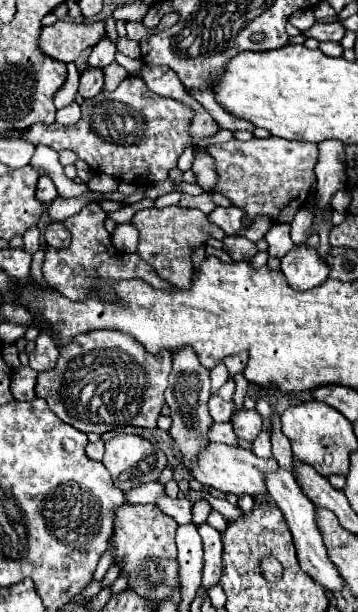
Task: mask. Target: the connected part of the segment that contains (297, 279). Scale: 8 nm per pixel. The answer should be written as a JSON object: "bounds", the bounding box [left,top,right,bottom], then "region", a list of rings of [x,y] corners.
{"bounds":[281,243,329,289],"region":[[[305,243],[293,247],[281,259],[281,271],[287,277],[287,283],[293,289],[313,289],[329,277],[329,265],[317,257],[315,249],[309,249]]]}

